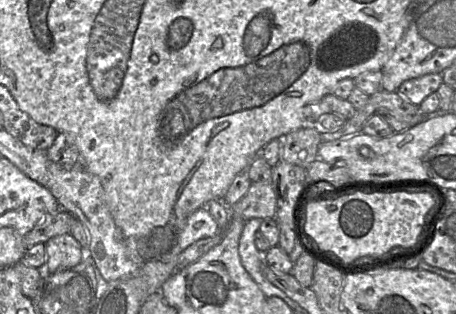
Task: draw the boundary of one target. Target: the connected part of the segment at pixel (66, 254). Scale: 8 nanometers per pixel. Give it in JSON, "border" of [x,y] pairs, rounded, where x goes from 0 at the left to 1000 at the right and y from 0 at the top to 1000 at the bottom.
{"border":[[[156,742],[110,758],[101,774],[96,869],[121,869],[171,844],[186,815],[184,793]]]}

